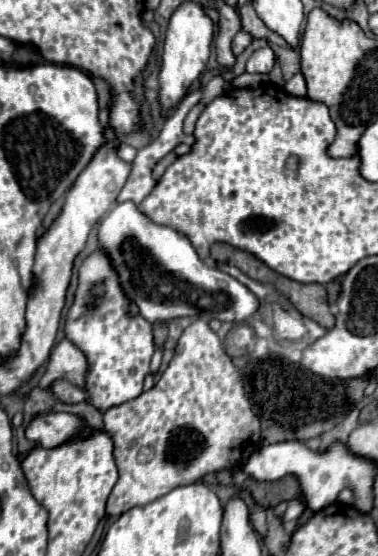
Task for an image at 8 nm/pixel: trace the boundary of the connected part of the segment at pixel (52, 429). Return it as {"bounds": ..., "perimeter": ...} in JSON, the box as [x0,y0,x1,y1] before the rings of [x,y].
{"bounds":[26,412,86,446],"perimeter":[[[48,412],[32,418],[26,426],[26,438],[40,446],[58,446],[58,442],[66,442],[74,430],[86,430],[86,422],[68,412]]]}

